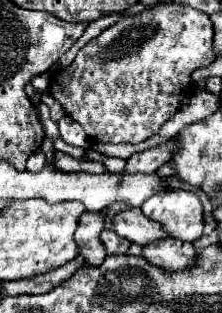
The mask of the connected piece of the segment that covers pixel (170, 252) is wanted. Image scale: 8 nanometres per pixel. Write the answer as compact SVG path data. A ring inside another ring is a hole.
M167 237L145 245L141 257L165 271L181 271L195 263L195 249L191 243L179 243L179 239Z

